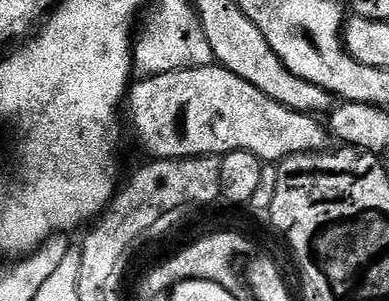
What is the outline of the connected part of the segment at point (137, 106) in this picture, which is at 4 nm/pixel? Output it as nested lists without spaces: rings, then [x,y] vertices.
[[[219,65],[162,73],[133,82],[126,96],[126,119],[132,122],[137,141],[152,154],[153,160],[223,157],[235,151],[249,151],[265,164],[276,165],[292,155],[325,150],[330,143],[330,132],[319,118],[286,109],[266,97],[262,89],[254,89],[250,81],[242,81],[238,73],[230,73],[230,69]]]

